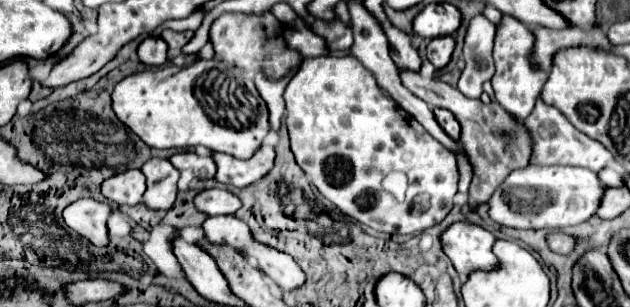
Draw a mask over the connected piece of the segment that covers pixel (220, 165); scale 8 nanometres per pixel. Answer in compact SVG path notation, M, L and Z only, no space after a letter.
M262 144L252 158L240 160L222 152L212 152L212 160L216 164L216 180L228 186L250 186L256 180L260 180L268 170L272 168L274 162L274 146L272 144Z

